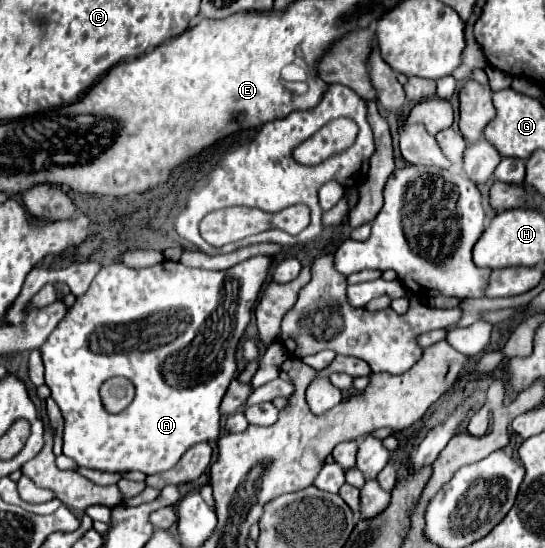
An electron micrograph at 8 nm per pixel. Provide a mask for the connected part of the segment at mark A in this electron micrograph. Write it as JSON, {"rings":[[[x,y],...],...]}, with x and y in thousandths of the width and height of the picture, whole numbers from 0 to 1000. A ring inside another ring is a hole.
{"rings":[[[462,469],[462,473],[451,473],[437,484],[429,484],[418,495],[374,495],[374,491],[341,487],[334,480],[301,476],[294,484],[268,487],[268,495],[206,495],[206,502],[176,502],[158,542],[139,546],[139,553],[128,560],[114,589],[92,608],[84,626],[77,633],[70,633],[77,659],[81,659],[81,673],[84,673],[84,703],[92,706],[95,728],[106,735],[106,743],[117,757],[117,768],[121,768],[121,776],[117,776],[117,830],[136,838],[150,852],[169,852],[169,856],[183,856],[183,859],[209,859],[209,863],[261,859],[268,867],[283,867],[283,863],[297,863],[297,859],[308,859],[312,852],[319,852],[327,845],[327,838],[334,834],[334,827],[345,816],[352,816],[356,808],[396,801],[404,790],[404,761],[407,761],[404,735],[407,735],[407,724],[426,695],[429,677],[433,677],[433,659],[429,659],[433,633],[437,633],[437,622],[448,611],[451,593],[459,586],[462,560],[473,546],[481,516],[492,502],[495,476],[499,476],[495,469]],[[202,688],[231,688],[250,706],[246,732],[228,750],[220,750],[213,757],[198,754],[183,732],[183,706]]]}

